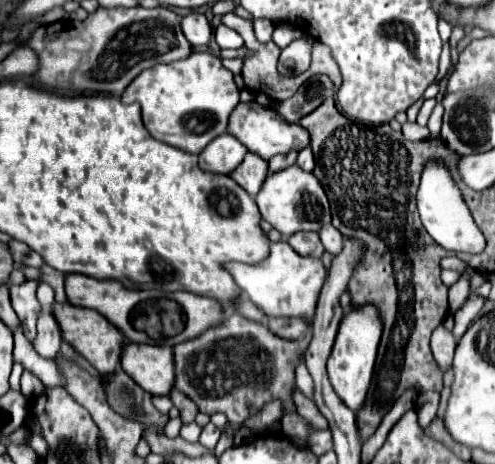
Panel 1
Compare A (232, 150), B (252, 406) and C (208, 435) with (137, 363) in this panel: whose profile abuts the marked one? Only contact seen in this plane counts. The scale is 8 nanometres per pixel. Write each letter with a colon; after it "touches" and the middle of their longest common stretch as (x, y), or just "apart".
A: apart
B: touches (174, 367)
C: apart

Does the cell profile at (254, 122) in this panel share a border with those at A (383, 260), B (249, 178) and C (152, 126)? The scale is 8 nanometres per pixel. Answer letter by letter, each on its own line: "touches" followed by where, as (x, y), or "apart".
A: touches (307, 131)
B: touches (257, 155)
C: touches (230, 115)

